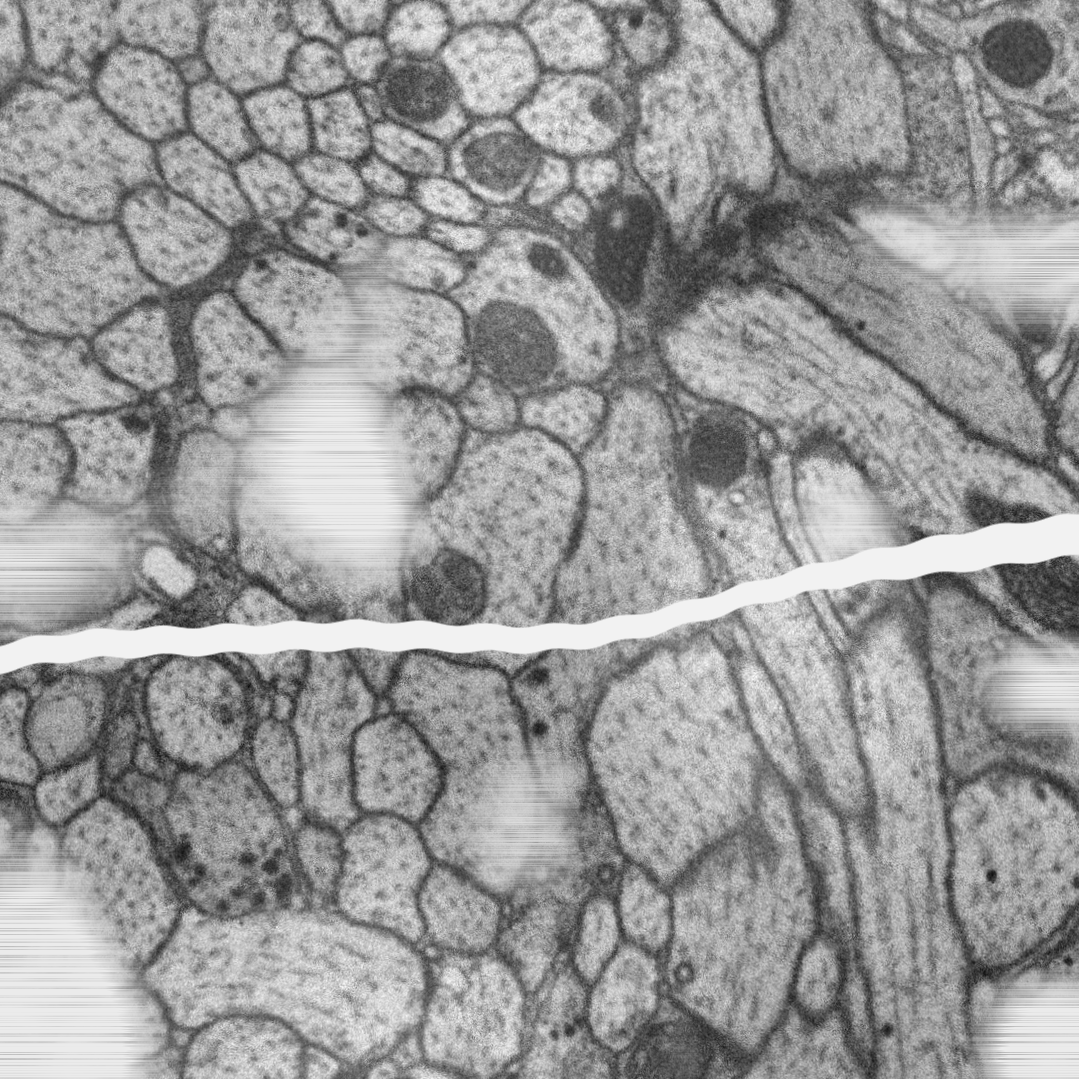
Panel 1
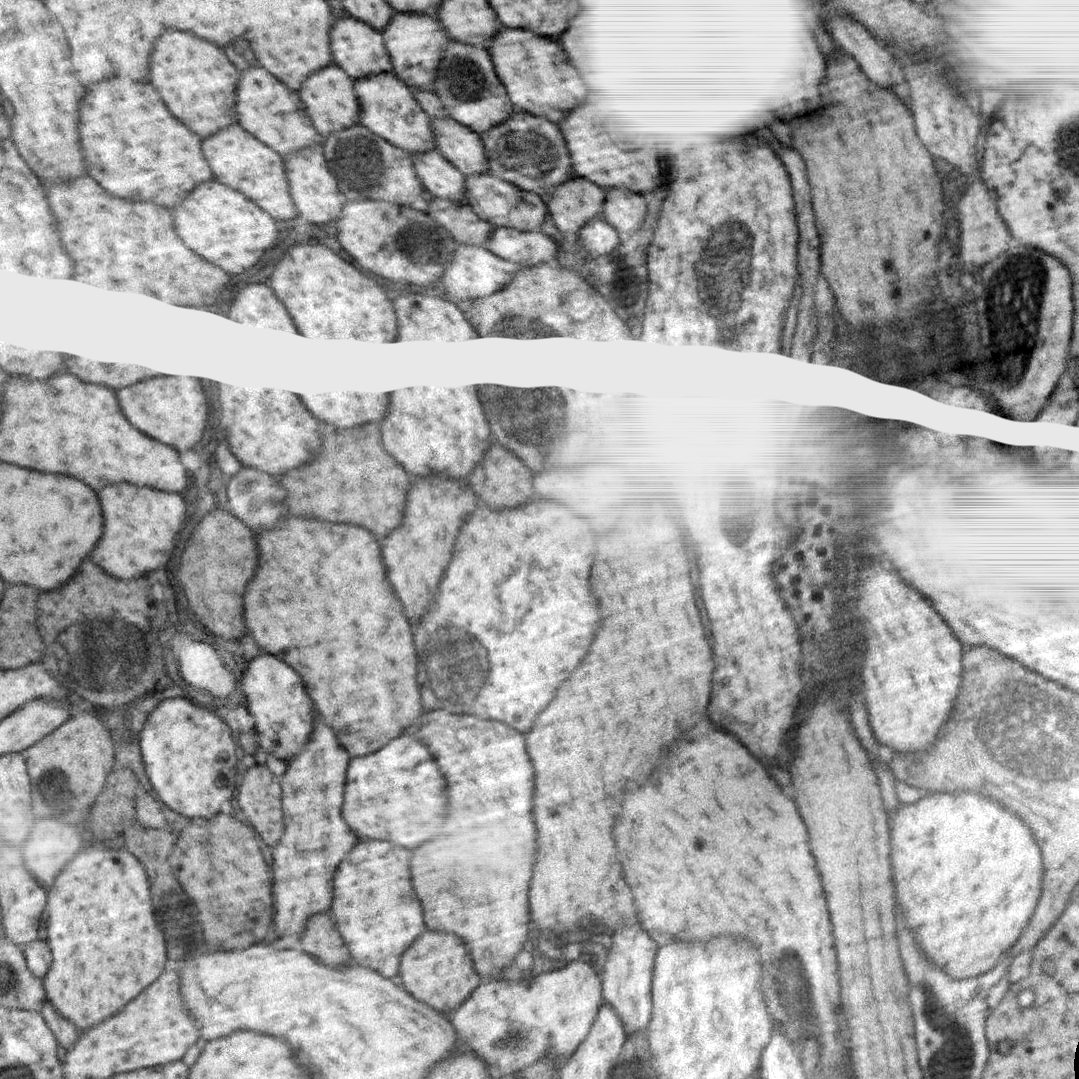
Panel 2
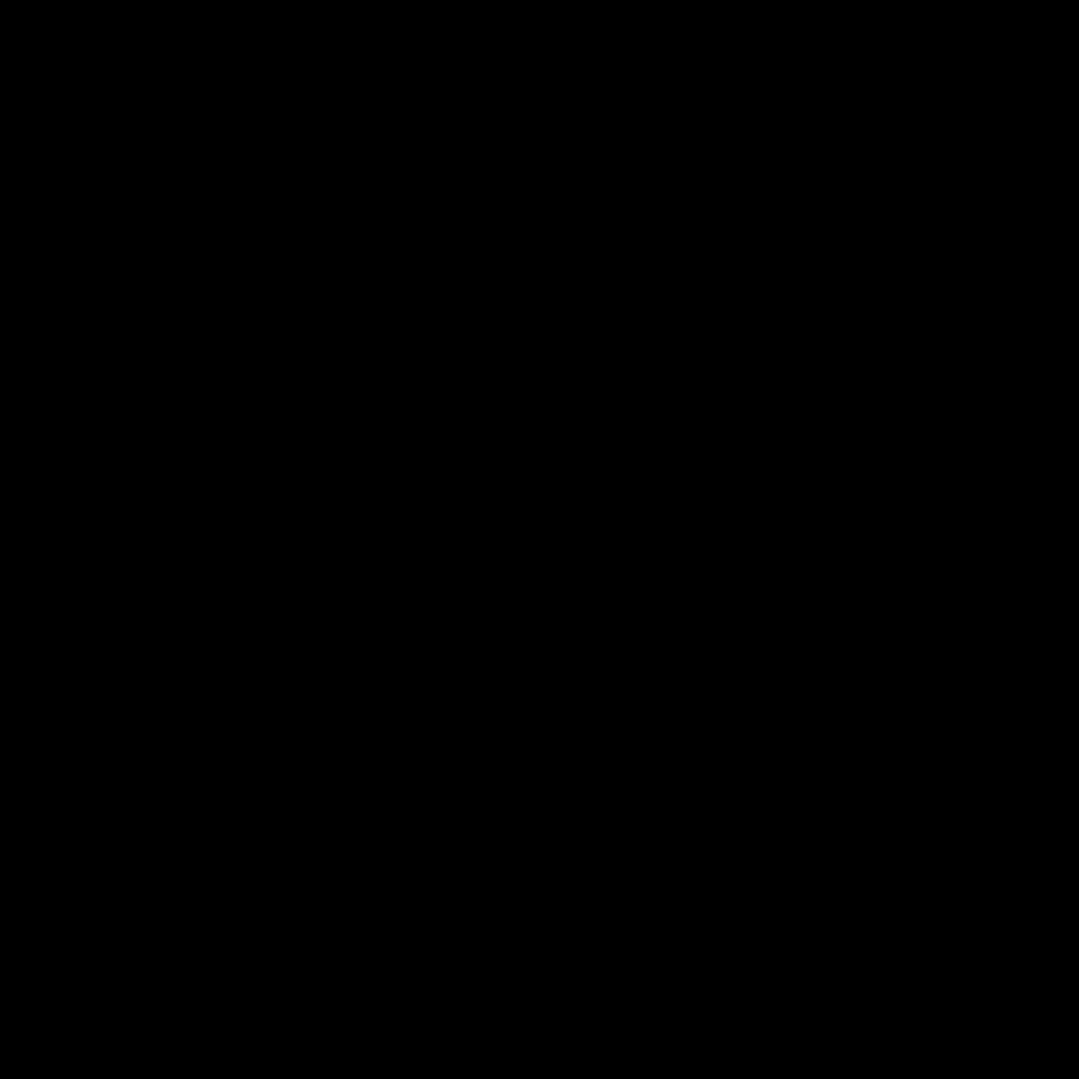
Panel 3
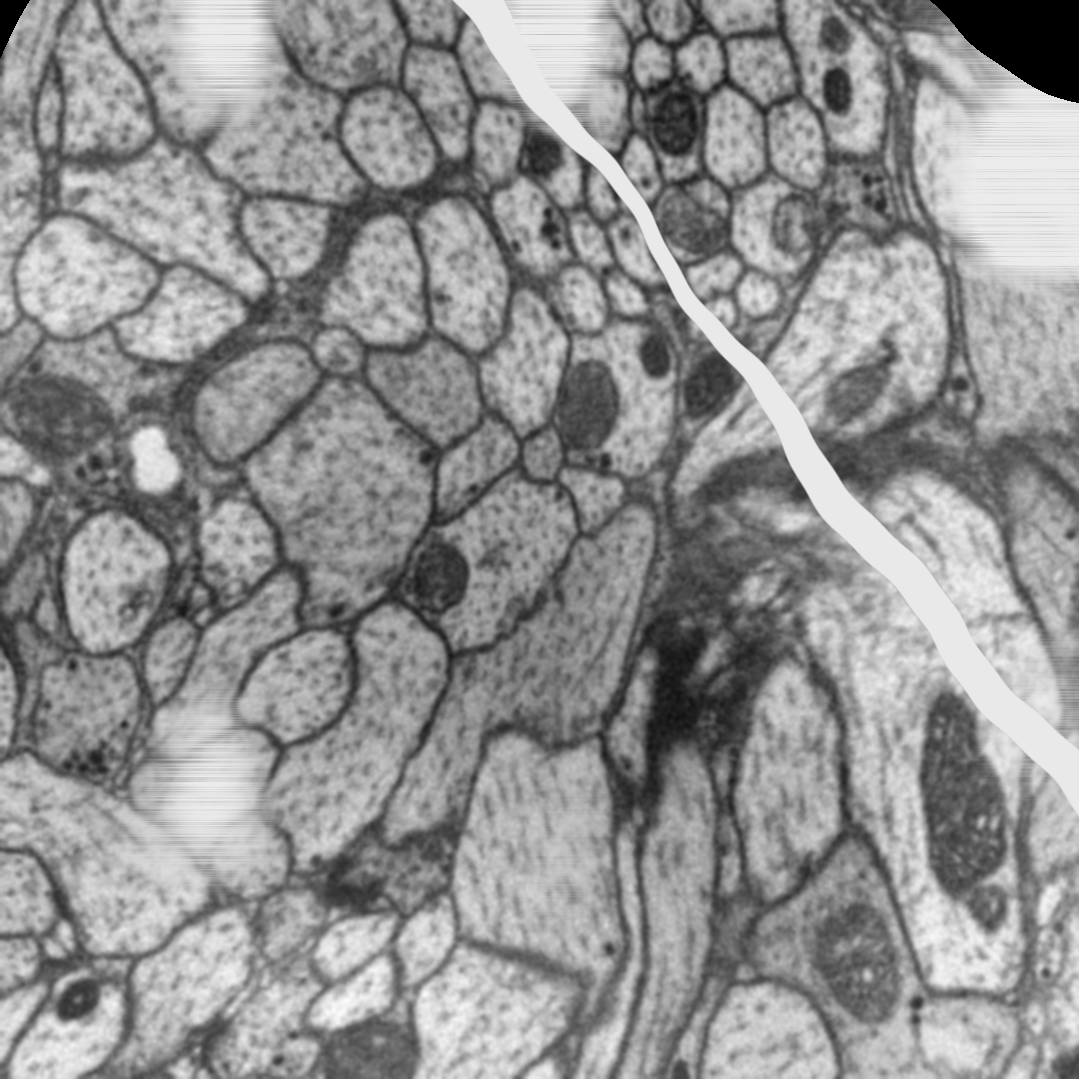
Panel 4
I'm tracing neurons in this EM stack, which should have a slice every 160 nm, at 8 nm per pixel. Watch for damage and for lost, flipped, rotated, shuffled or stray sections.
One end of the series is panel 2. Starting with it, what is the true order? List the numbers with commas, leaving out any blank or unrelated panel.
2, 4, 1

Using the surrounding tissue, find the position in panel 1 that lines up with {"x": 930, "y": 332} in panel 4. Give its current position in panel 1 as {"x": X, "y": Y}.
{"x": 765, "y": 177}

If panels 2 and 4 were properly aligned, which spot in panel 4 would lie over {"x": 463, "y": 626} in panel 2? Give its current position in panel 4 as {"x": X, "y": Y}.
{"x": 463, "y": 562}

